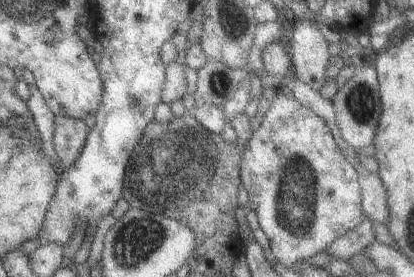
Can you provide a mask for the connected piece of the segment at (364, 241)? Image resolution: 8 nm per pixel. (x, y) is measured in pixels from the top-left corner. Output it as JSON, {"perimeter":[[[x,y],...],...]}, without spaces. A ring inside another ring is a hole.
{"perimeter":[[[365,216],[364,221],[354,227],[350,231],[344,233],[335,239],[324,249],[326,255],[332,256],[335,259],[343,259],[348,261],[350,257],[360,253],[362,250],[366,249],[371,243],[374,243],[376,237],[374,234],[373,222],[368,216]]]}

